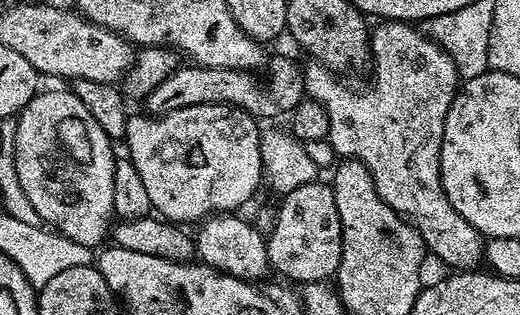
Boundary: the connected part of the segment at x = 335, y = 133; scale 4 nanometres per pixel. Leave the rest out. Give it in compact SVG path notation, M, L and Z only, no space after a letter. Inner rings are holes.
M382 20L377 23L379 26L369 31L370 33L370 57L372 59L372 70L374 66L374 79L370 82L370 87L367 90L353 90L350 86L345 86L341 77L335 76L326 69L325 66L317 64L310 64L310 67L305 67L304 70L304 90L309 97L315 98L321 106L325 106L326 115L328 116L328 143L335 150L336 153L342 154L338 156L353 156L357 161L364 163L368 168L368 172L374 181L374 187L378 193L379 198L384 199L397 214L405 216L412 223L418 235L422 237L425 249L430 250L443 262L446 266L454 266L450 268L457 268L459 271L466 272L474 266L484 254L484 238L478 233L478 229L472 224L468 224L462 216L456 213L450 207L450 201L442 193L442 181L438 175L438 156L440 148L442 147L442 129L446 123L448 116L448 108L452 104L455 94L460 89L460 75L458 69L454 66L454 61L447 57L445 53L437 46L435 42L430 41L421 29L413 30L411 23L406 20Z

